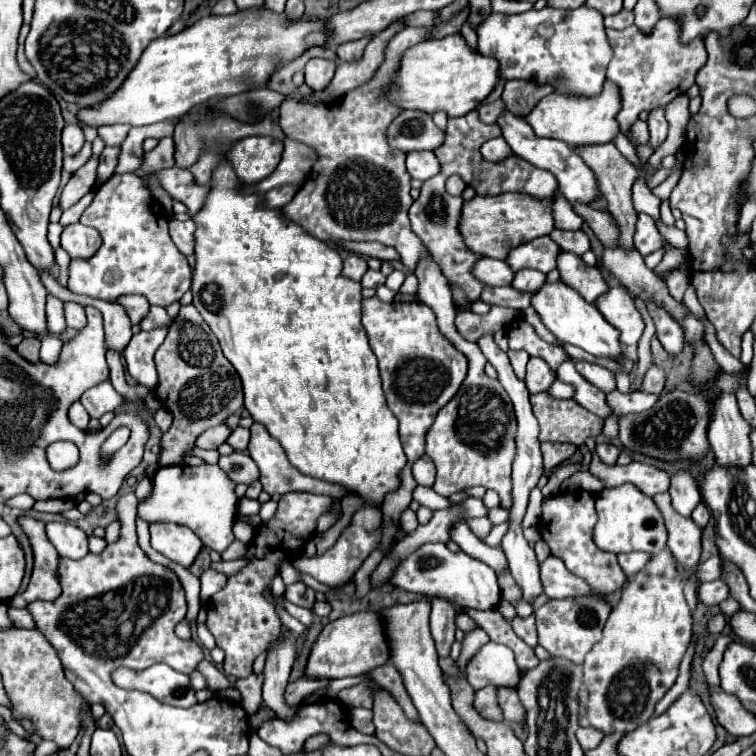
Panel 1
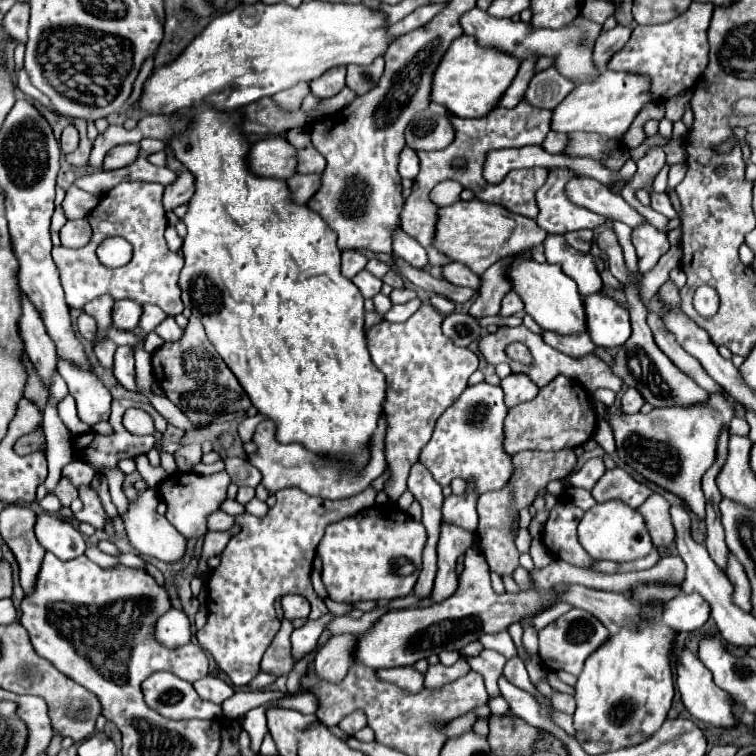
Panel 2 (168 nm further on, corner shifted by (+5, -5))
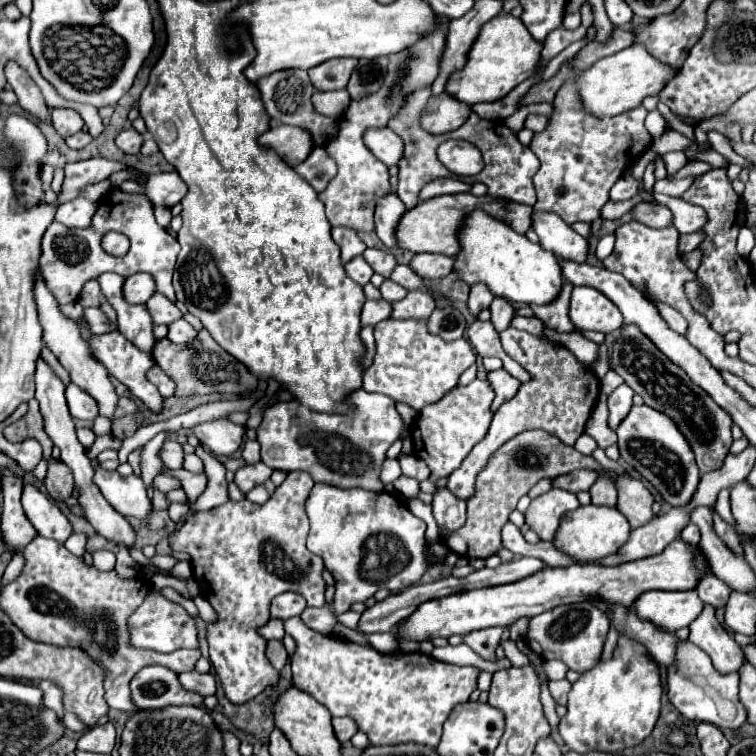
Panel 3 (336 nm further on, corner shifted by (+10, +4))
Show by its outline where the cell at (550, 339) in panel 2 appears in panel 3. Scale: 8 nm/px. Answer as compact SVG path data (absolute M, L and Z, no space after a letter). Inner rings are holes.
M564 284L560 296L546 304L546 306L532 306L534 310L534 316L542 320L542 324L550 330L556 330L556 332L576 332L576 328L572 326L572 320L568 318L568 306L570 306L570 290L572 290L572 284Z

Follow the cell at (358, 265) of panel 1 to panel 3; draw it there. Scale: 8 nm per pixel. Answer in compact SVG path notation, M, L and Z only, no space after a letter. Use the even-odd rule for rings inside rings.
M332 228L332 238L340 246L342 252L342 262L350 262L354 256L360 256L366 250L366 244L358 238L358 234L350 228Z

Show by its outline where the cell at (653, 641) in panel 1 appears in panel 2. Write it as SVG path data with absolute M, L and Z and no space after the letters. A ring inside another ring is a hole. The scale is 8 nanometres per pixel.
M659 605L641 607L641 611L641 627L609 637L609 641L585 661L585 669L577 679L573 727L577 731L575 739L587 755L639 745L667 719L673 701L673 673L669 661L675 633L661 623Z

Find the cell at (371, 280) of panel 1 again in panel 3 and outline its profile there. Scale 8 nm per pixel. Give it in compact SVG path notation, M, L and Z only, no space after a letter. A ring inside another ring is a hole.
M362 256L352 258L344 268L346 268L348 276L350 276L354 282L358 282L360 286L366 286L366 284L370 282L370 276L374 274L374 270L370 268L370 264L368 264Z

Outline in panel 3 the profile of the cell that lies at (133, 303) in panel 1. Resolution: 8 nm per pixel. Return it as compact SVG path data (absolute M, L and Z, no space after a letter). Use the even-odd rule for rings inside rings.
M158 292L152 294L152 298L146 302L146 308L152 314L154 324L170 324L170 322L182 318L182 312L168 298L164 298Z

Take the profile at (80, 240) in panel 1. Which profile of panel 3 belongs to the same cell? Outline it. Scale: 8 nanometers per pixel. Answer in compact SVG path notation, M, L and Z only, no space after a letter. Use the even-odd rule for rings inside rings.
M74 198L64 202L58 210L54 220L68 226L68 228L86 228L96 212L96 204L86 198Z

